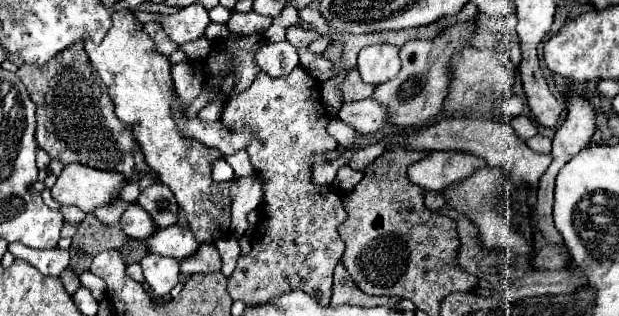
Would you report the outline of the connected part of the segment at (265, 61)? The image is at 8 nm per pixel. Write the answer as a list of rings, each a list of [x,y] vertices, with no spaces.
[[[288,41],[280,43],[266,43],[264,49],[256,53],[256,65],[268,73],[268,77],[282,77],[288,75],[298,65],[296,47]]]

